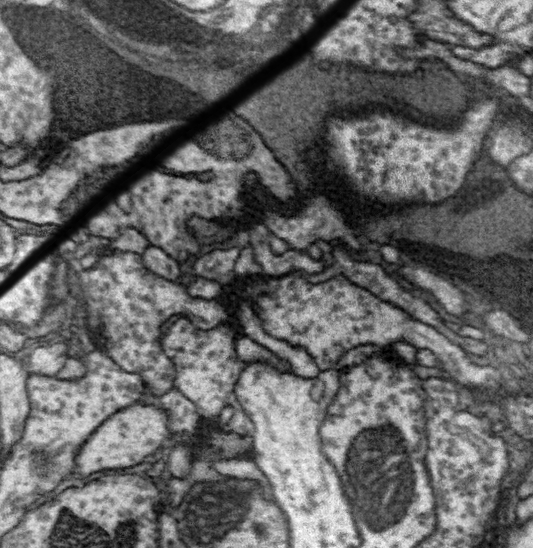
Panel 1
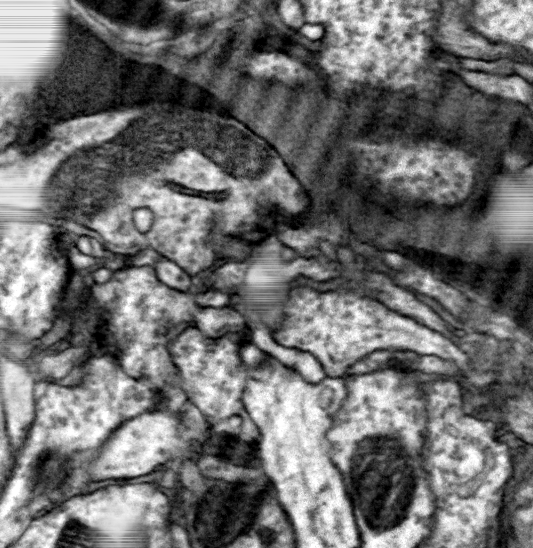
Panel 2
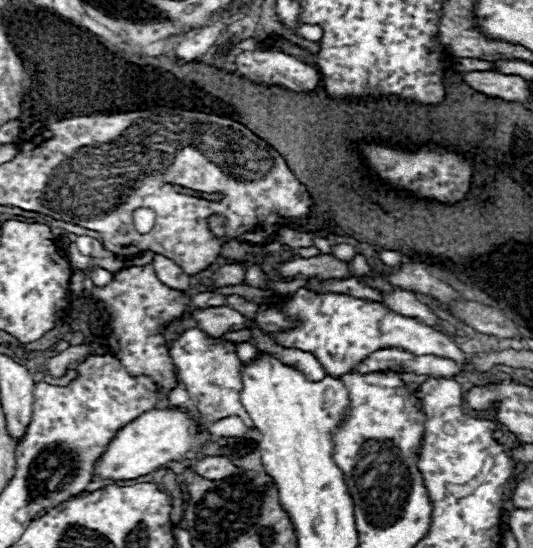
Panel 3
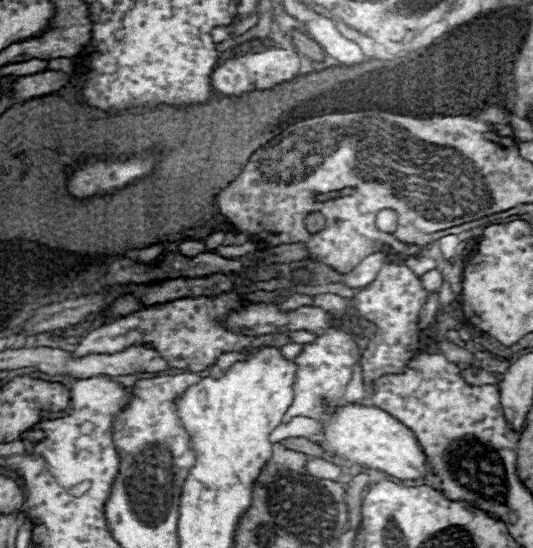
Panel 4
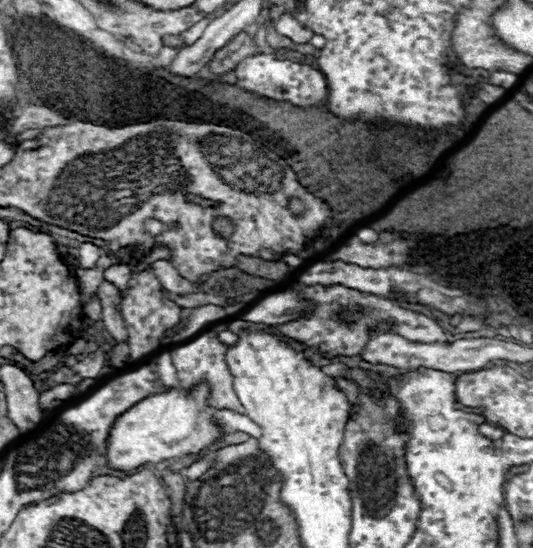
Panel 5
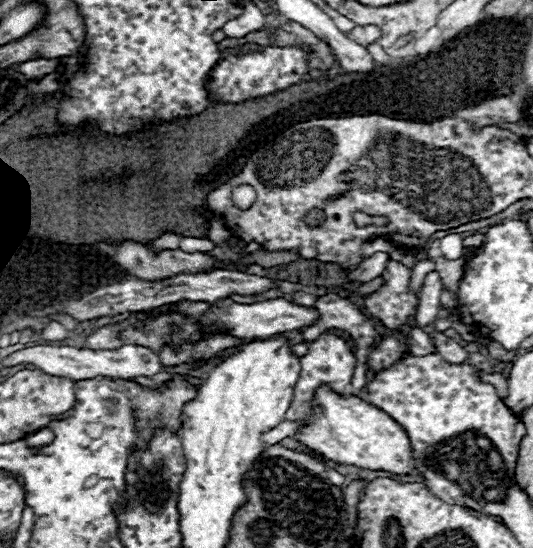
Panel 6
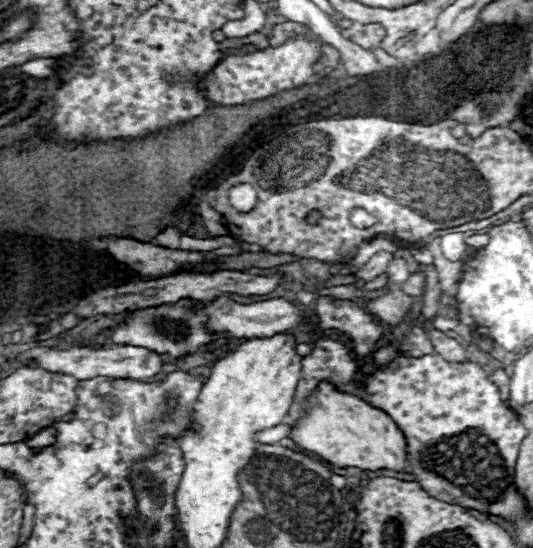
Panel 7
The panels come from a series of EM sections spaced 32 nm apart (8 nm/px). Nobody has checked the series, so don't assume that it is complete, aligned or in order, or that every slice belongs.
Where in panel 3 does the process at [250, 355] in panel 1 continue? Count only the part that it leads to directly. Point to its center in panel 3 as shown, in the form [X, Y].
[246, 352]

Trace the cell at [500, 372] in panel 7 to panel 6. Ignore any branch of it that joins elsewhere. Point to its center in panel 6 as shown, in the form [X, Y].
[497, 380]

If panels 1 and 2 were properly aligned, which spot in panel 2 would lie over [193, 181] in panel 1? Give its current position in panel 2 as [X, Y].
[212, 200]

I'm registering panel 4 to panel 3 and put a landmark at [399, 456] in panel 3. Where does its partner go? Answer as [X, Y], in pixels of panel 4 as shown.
[133, 456]

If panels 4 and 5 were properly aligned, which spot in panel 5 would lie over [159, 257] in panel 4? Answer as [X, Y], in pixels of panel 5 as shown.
[362, 242]

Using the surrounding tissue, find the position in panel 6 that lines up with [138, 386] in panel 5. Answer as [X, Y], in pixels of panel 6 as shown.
[385, 398]

